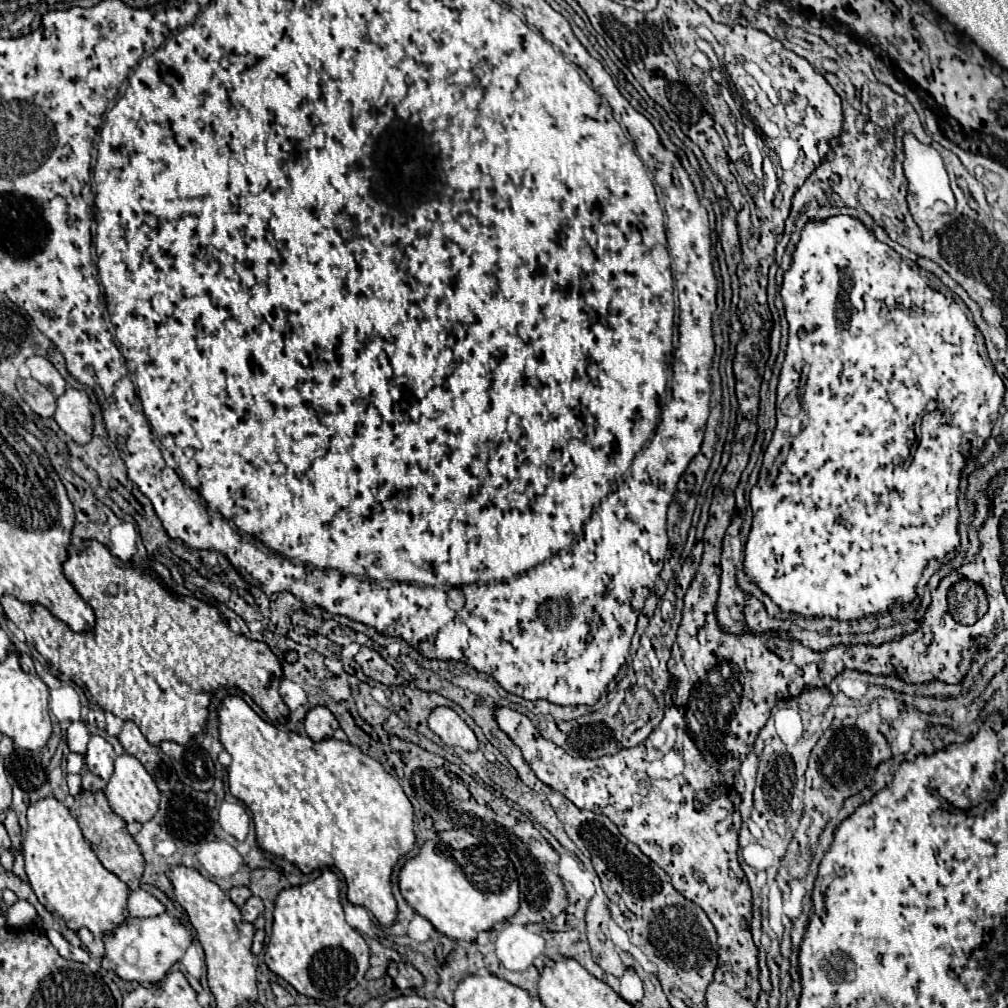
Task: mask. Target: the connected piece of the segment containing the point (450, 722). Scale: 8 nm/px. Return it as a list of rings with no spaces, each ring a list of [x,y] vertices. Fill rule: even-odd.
[[[435,707],[429,715],[429,729],[449,747],[461,747],[465,751],[477,749],[477,737],[467,723],[449,707]]]

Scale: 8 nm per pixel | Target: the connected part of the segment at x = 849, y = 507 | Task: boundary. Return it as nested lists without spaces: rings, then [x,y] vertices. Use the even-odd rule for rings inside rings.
[[[837,215],[837,217],[831,217],[823,223],[813,223],[809,221],[801,233],[801,241],[795,249],[795,257],[793,257],[793,265],[791,269],[785,273],[783,277],[783,287],[781,287],[781,297],[783,297],[783,305],[785,305],[785,315],[787,315],[787,321],[789,321],[789,345],[787,345],[787,355],[785,355],[785,361],[783,361],[783,367],[781,367],[781,377],[779,377],[779,387],[777,387],[777,427],[773,431],[773,439],[765,451],[765,461],[763,461],[763,469],[761,469],[761,475],[759,475],[759,481],[757,485],[751,489],[751,509],[753,509],[753,525],[751,525],[751,533],[749,533],[749,539],[747,539],[747,545],[745,545],[745,573],[749,573],[757,585],[783,609],[783,611],[793,611],[793,613],[799,613],[799,615],[805,615],[805,617],[821,617],[821,615],[831,615],[835,619],[847,619],[847,621],[853,621],[853,619],[861,619],[863,615],[869,615],[869,613],[883,613],[889,609],[889,605],[893,601],[901,601],[901,603],[911,603],[915,599],[915,585],[921,577],[921,571],[925,569],[927,561],[929,559],[941,559],[945,553],[953,551],[957,545],[959,545],[959,535],[957,535],[957,519],[959,519],[959,509],[957,509],[957,497],[959,497],[959,475],[961,475],[961,469],[965,467],[965,461],[971,459],[971,455],[977,455],[979,449],[985,445],[985,439],[989,437],[995,421],[997,421],[997,415],[999,415],[999,407],[1003,403],[1003,393],[1005,393],[1005,385],[1001,381],[1001,377],[995,373],[995,367],[991,363],[991,359],[987,357],[987,347],[985,347],[985,341],[983,341],[983,335],[981,335],[981,353],[979,353],[979,345],[977,345],[977,327],[973,323],[973,317],[969,313],[969,309],[965,307],[965,303],[949,289],[941,287],[941,289],[933,289],[929,283],[939,283],[929,271],[921,271],[917,267],[917,263],[901,257],[899,253],[895,253],[891,247],[879,243],[873,233],[869,233],[869,229],[865,229],[865,225],[861,225],[857,219],[853,217],[847,217],[847,215]],[[789,393],[797,393],[799,395],[799,401],[801,401],[801,411],[799,415],[795,417],[787,417],[781,413],[779,405],[781,401],[785,399],[785,395]],[[777,457],[783,457],[783,465],[777,467]],[[771,469],[777,469],[779,475],[775,479],[775,483],[771,485]]]

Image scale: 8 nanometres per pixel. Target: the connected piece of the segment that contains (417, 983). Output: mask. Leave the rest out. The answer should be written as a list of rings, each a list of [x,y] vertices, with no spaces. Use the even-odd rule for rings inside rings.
[[[391,961],[389,967],[387,967],[387,975],[393,979],[393,985],[395,985],[397,989],[401,989],[401,991],[411,989],[411,987],[419,989],[419,987],[423,987],[423,983],[425,983],[425,981],[423,981],[423,975],[421,975],[413,965],[403,963],[403,961],[399,961],[399,963]]]

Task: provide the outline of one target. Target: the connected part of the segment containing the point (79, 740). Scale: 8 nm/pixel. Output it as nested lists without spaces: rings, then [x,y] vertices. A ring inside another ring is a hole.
[[[73,721],[71,727],[67,729],[67,745],[75,753],[81,753],[81,755],[85,753],[89,737],[91,737],[91,733],[83,721]]]

